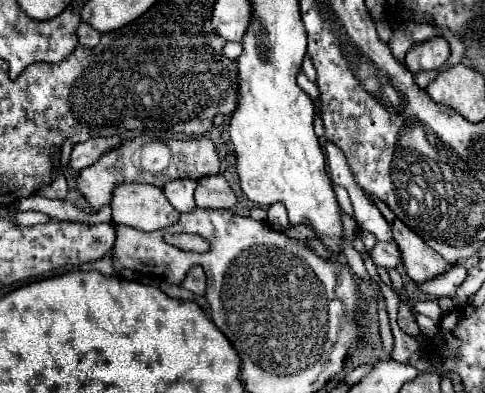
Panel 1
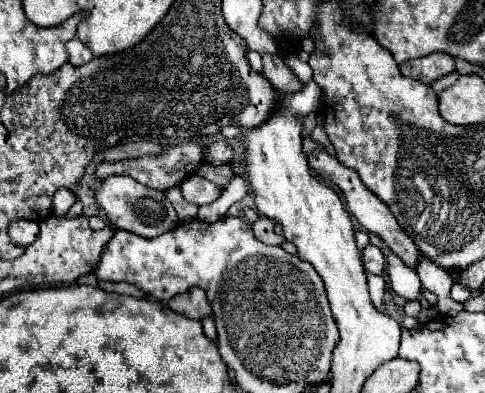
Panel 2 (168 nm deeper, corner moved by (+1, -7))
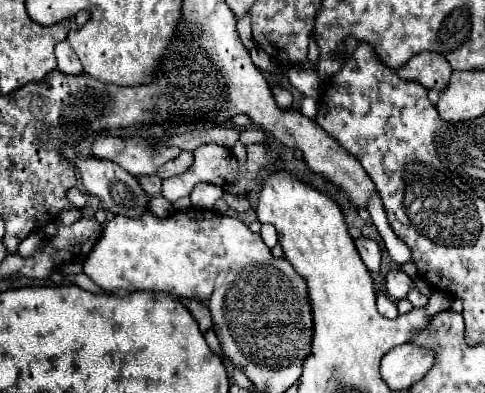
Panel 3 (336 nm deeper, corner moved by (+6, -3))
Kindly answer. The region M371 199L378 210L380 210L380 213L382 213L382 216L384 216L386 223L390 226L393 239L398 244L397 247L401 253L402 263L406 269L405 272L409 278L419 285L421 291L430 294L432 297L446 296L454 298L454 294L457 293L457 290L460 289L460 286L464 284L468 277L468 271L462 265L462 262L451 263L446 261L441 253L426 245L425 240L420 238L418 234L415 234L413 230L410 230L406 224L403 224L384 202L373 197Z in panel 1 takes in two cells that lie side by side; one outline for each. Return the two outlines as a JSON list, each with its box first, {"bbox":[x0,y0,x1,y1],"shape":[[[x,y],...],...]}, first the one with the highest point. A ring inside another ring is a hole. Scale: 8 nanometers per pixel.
[{"bbox":[371,197,453,284],"shape":[[[373,197],[371,199],[390,226],[405,272],[416,284],[424,284],[452,268],[453,263],[446,261],[441,253],[426,245],[425,240],[403,224],[384,202]]]},{"bbox":[419,262,468,298],"shape":[[[462,262],[453,263],[452,268],[448,269],[442,275],[432,280],[420,284],[419,288],[424,293],[430,294],[432,297],[446,296],[454,298],[454,294],[460,289],[468,277],[468,271],[462,265]]]}]

